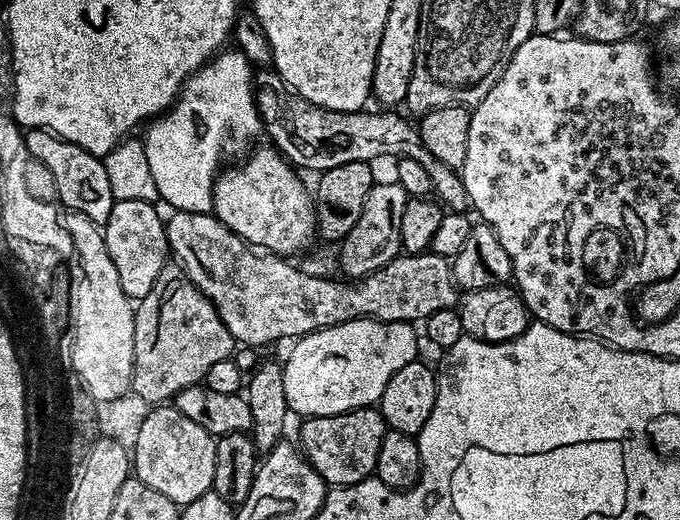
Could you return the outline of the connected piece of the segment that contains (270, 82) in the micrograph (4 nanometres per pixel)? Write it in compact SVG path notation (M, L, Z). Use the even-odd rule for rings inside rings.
M275 70L257 71L254 76L254 91L256 94L256 109L260 115L263 131L266 136L268 132L269 138L273 140L269 141L274 145L276 151L285 160L295 165L297 169L303 170L305 173L308 171L321 174L328 170L334 170L335 167L345 166L350 162L375 162L374 160L378 159L379 156L384 155L392 156L391 158L405 158L418 162L418 166L422 166L422 170L426 170L426 174L430 174L435 199L445 209L464 210L469 207L466 186L462 182L459 171L446 165L445 162L440 162L438 158L433 156L430 150L423 145L419 131L413 125L411 128L396 113L399 111L380 110L384 112L368 112L369 110L361 110L358 112L339 112L338 110L326 110L292 91Z

